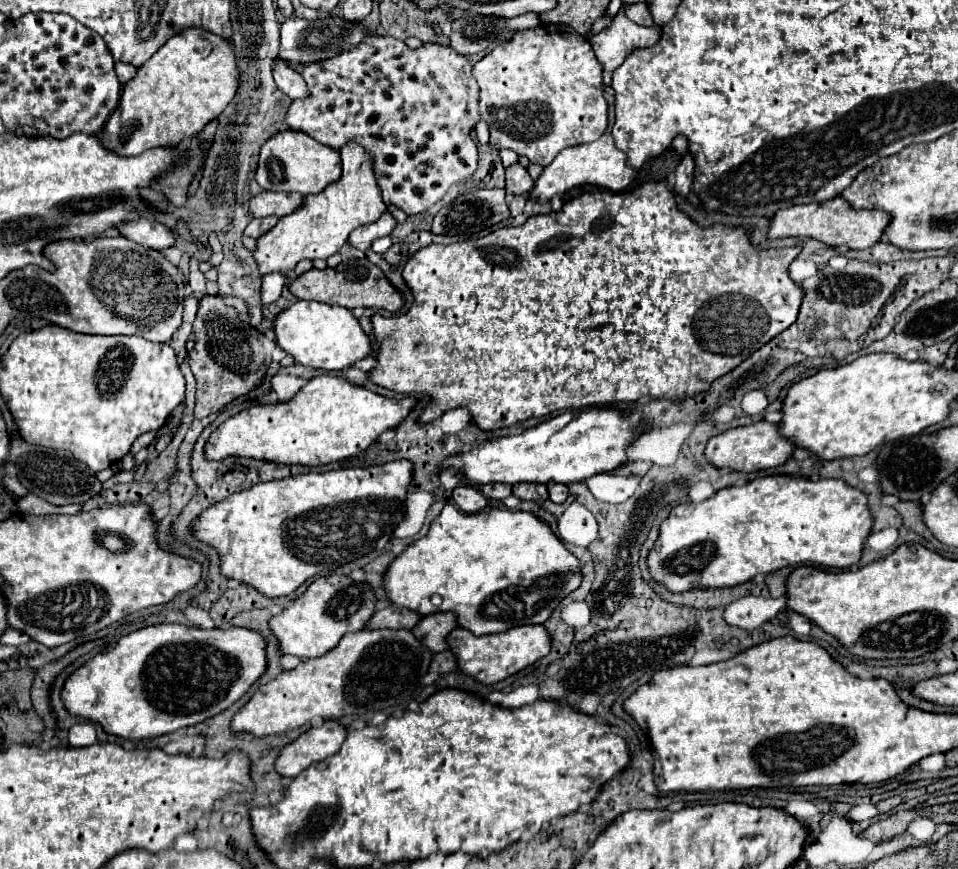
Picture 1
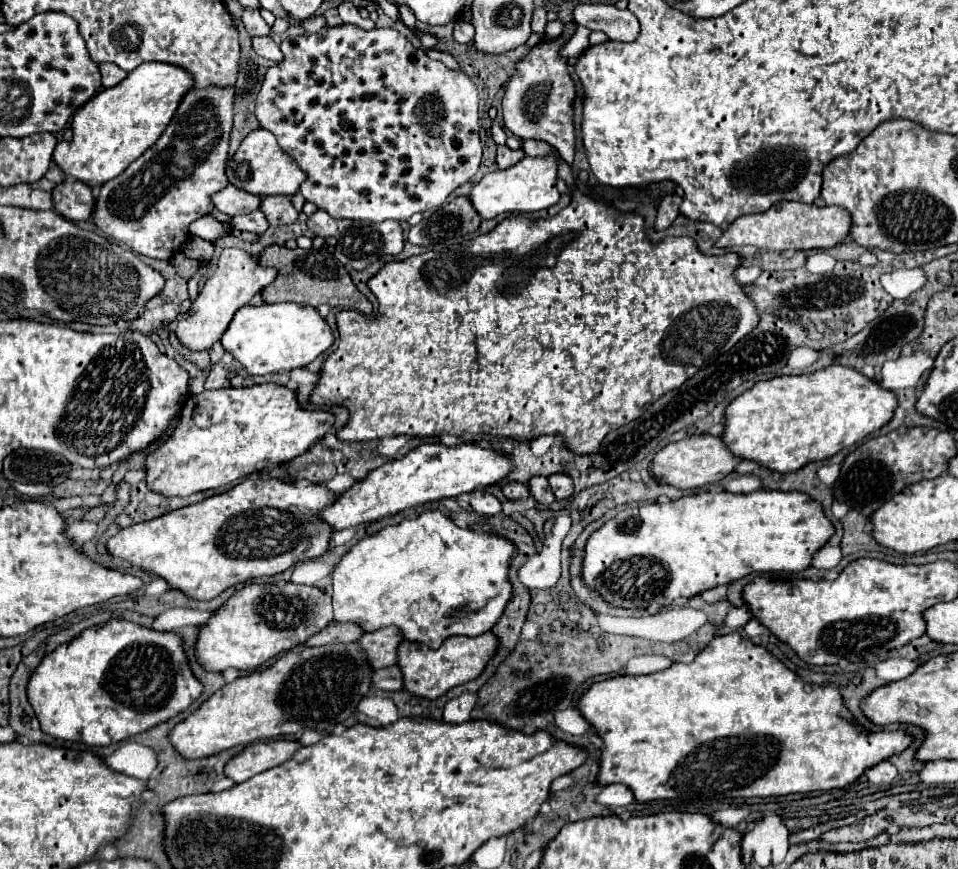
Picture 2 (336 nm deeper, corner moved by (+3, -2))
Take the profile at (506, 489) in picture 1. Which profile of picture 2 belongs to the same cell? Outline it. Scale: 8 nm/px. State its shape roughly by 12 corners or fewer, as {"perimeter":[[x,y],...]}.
{"perimeter":[[520,482],[502,484],[508,500],[524,500],[530,496],[528,486]]}

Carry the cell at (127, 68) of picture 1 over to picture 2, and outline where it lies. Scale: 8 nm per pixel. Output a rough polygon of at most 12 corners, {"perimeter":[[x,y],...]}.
{"perimeter":[[110,62],[98,64],[104,88],[120,84],[126,76],[122,68]]}

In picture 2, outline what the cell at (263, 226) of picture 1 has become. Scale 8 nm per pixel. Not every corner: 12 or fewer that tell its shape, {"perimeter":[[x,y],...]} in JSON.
{"perimeter":[[266,196],[260,210],[270,226],[292,224],[290,196]]}

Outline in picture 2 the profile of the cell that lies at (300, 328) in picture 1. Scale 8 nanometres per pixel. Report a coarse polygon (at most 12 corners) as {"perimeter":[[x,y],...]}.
{"perimeter":[[302,304],[244,306],[222,346],[252,376],[308,366],[334,340]]}

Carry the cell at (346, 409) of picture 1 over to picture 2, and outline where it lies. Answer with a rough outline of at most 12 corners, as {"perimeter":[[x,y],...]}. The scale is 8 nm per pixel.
{"perimeter":[[280,384],[190,394],[146,458],[190,496],[288,462],[334,428]]}

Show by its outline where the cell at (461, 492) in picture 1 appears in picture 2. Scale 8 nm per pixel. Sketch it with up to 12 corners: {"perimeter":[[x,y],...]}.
{"perimeter":[[486,490],[470,494],[470,508],[482,516],[500,514],[500,502]]}

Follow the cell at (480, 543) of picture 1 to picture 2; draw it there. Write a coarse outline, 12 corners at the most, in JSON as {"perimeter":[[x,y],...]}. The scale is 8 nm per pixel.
{"perimeter":[[440,510],[336,564],[336,622],[438,648],[504,614],[518,548]]}

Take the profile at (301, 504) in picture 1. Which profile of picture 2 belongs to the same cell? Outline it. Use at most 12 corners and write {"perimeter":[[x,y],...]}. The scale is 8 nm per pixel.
{"perimeter":[[244,480],[120,530],[196,600],[324,556],[322,484]]}

